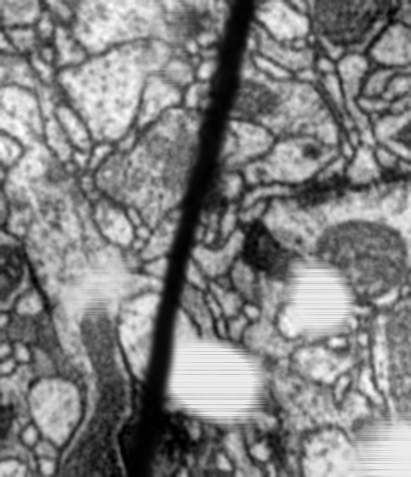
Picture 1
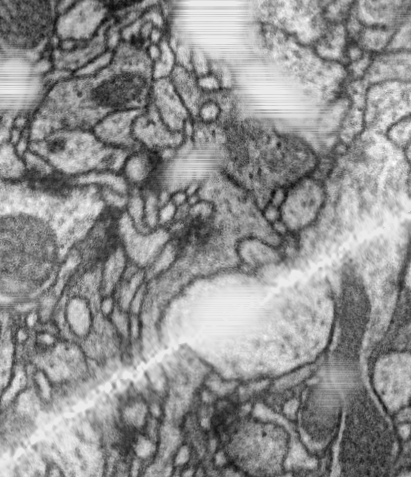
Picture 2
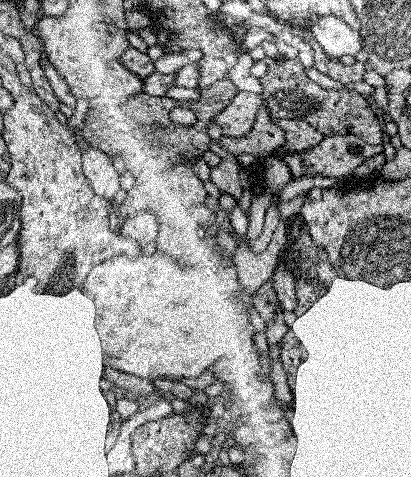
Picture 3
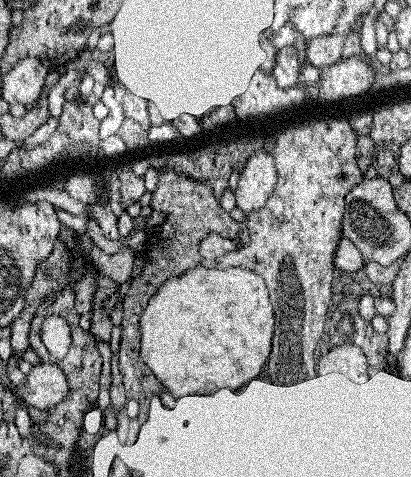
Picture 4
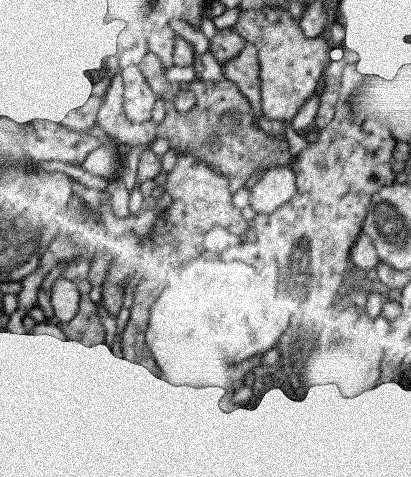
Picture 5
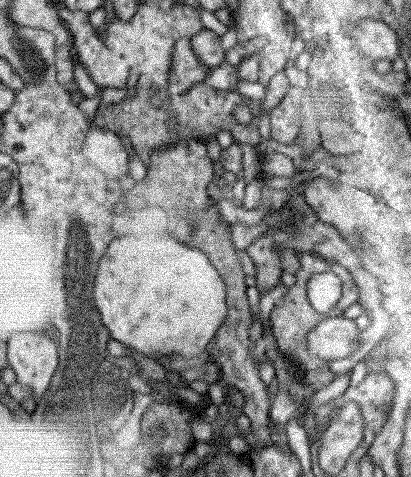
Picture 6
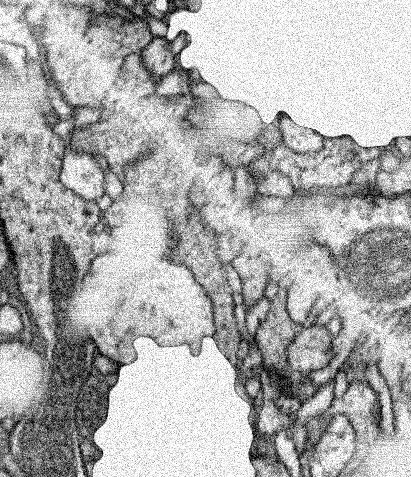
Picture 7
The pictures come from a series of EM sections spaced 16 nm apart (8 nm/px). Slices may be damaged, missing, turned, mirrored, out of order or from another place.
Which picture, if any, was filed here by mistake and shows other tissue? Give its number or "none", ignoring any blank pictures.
none

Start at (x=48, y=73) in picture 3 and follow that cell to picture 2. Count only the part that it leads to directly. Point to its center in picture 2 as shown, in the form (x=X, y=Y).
(x=333, y=118)

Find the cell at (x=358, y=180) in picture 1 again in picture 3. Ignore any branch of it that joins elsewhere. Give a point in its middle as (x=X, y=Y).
(x=405, y=166)

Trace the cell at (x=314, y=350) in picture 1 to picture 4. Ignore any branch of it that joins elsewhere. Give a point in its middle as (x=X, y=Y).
(x=47, y=386)

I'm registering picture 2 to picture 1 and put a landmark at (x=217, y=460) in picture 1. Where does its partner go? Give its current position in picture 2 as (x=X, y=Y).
(x=187, y=453)

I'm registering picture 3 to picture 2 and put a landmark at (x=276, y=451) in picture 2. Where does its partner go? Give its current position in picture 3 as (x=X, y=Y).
(x=144, y=450)

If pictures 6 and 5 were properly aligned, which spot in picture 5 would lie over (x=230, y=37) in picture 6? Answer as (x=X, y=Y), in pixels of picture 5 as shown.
(x=208, y=27)

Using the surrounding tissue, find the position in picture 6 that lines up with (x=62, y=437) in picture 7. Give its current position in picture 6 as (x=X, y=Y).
(x=80, y=418)

